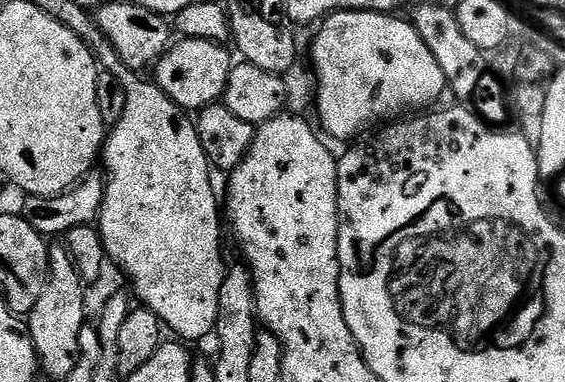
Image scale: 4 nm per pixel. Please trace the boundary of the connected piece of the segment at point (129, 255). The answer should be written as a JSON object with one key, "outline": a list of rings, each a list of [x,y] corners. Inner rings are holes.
{"outline":[[[126,69],[120,70],[118,76],[125,85],[127,100],[125,101],[125,113],[121,117],[121,121],[117,121],[110,130],[106,132],[105,142],[101,152],[101,167],[105,172],[107,188],[105,189],[103,204],[99,210],[97,230],[103,242],[103,248],[107,250],[108,260],[110,260],[112,264],[116,263],[116,265],[131,278],[132,288],[130,287],[130,290],[133,292],[134,298],[138,300],[142,306],[148,307],[170,334],[171,331],[175,334],[172,336],[178,337],[183,341],[188,341],[187,339],[203,339],[206,335],[210,336],[215,330],[217,311],[219,309],[219,302],[221,301],[221,285],[223,284],[223,276],[225,274],[223,243],[219,240],[221,203],[220,200],[219,203],[215,200],[215,187],[211,184],[213,168],[211,162],[207,160],[207,154],[199,140],[199,134],[195,128],[195,119],[192,118],[188,112],[178,107],[150,78],[140,77],[136,72]]]}

